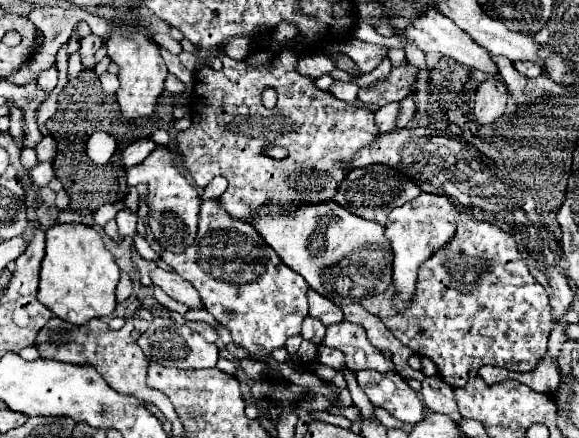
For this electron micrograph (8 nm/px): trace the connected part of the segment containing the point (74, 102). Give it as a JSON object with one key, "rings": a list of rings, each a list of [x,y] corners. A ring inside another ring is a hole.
{"rings":[[[84,70],[80,78],[66,84],[66,90],[58,100],[58,110],[46,122],[46,128],[58,144],[58,152],[54,158],[54,172],[56,178],[64,184],[66,194],[70,196],[68,204],[70,210],[82,210],[94,214],[106,202],[124,200],[124,196],[128,194],[128,184],[126,184],[126,172],[120,164],[120,150],[106,164],[96,164],[86,154],[88,136],[98,130],[116,136],[118,148],[122,148],[130,140],[118,138],[116,132],[134,132],[132,128],[124,128],[124,118],[120,112],[120,104],[116,102],[116,94],[106,94],[102,90],[100,78],[96,76],[94,70]]]}

